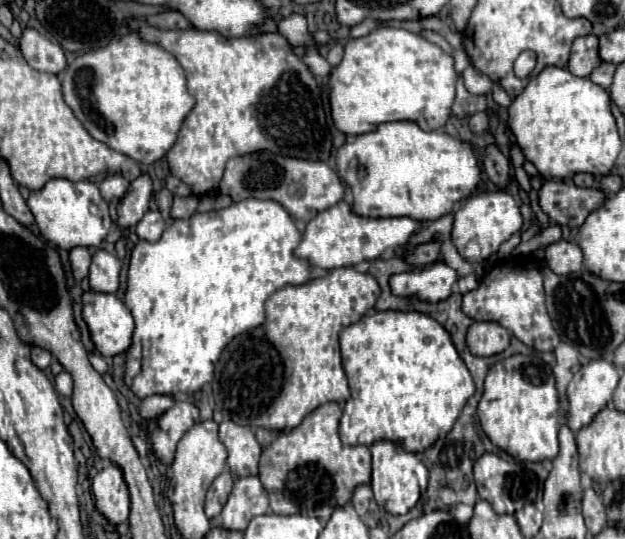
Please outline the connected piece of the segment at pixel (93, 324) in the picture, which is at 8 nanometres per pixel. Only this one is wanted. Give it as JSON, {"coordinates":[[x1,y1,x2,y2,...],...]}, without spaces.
{"coordinates":[[85,291,83,319,89,327,91,341,103,357,123,353,131,345,133,317,115,295]]}

